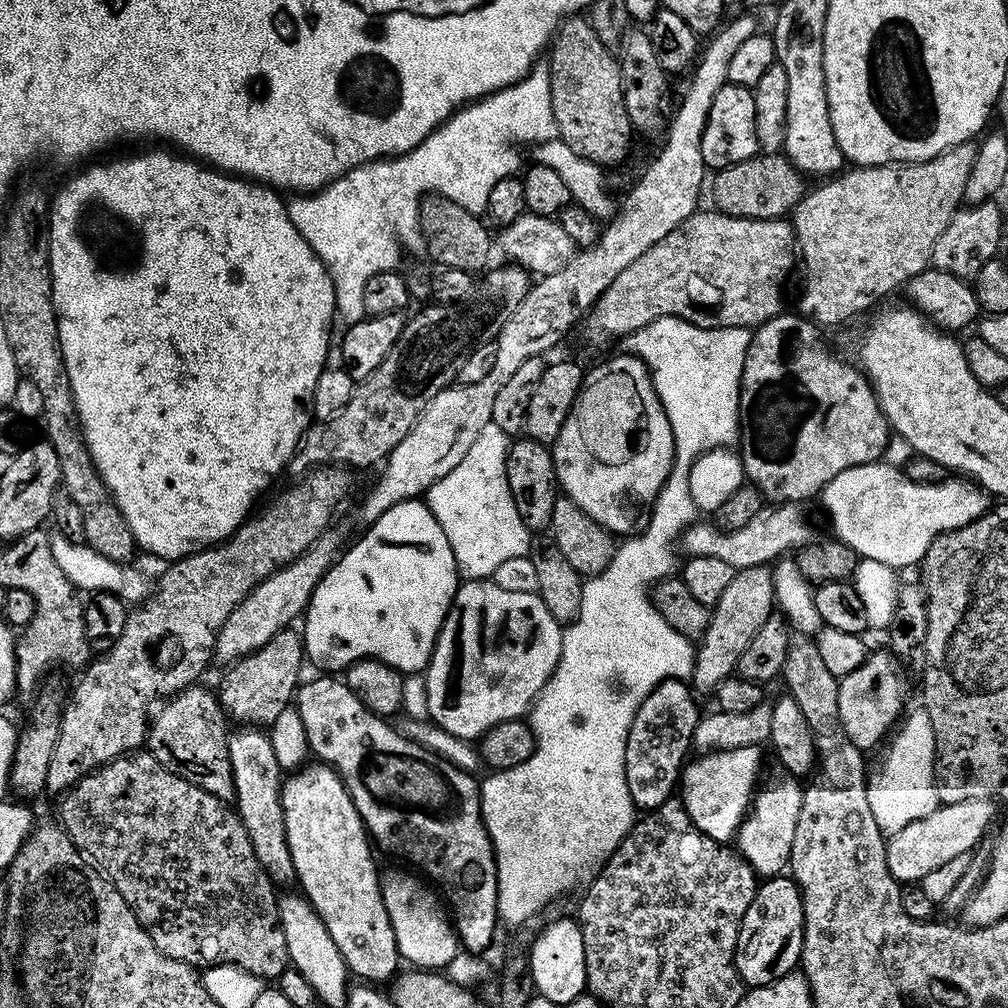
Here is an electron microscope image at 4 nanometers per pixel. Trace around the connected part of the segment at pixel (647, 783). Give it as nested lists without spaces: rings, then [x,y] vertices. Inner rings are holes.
[[[663,680],[654,686],[654,690],[650,690],[650,694],[646,694],[642,706],[638,706],[638,714],[634,714],[634,722],[626,738],[626,790],[630,790],[630,798],[637,809],[651,810],[673,799],[682,769],[689,759],[688,748],[690,752],[693,747],[692,735],[702,715],[702,709],[696,705],[695,698],[693,689],[685,681]]]

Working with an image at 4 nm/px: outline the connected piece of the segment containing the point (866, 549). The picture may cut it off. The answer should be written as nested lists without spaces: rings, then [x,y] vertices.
[[[884,463],[863,464],[842,470],[842,474],[829,482],[818,497],[819,503],[824,503],[828,511],[828,520],[836,531],[833,532],[835,539],[855,550],[857,557],[882,562],[897,570],[911,569],[924,559],[926,550],[938,536],[974,522],[990,507],[989,497],[975,483],[960,478],[945,478],[939,483],[920,483],[904,476],[899,467]]]

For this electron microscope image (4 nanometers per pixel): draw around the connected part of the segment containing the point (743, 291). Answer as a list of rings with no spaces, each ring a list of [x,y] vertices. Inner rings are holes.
[[[697,210],[692,213],[690,218],[686,218],[678,226],[674,226],[674,230],[670,230],[670,234],[666,234],[666,238],[662,238],[662,242],[654,242],[654,246],[650,246],[650,250],[646,250],[646,254],[634,258],[634,262],[630,262],[630,266],[626,266],[626,270],[622,270],[622,274],[618,274],[618,278],[614,278],[614,282],[610,282],[610,286],[606,286],[606,290],[596,299],[595,304],[587,313],[588,336],[596,344],[604,344],[607,340],[614,339],[615,336],[628,338],[642,326],[646,326],[663,316],[677,316],[679,320],[685,320],[699,328],[747,328],[755,330],[770,318],[781,315],[785,311],[784,283],[787,282],[792,267],[797,267],[797,264],[796,231],[792,229],[791,223],[787,219],[743,220],[737,216],[728,216],[725,212]]]

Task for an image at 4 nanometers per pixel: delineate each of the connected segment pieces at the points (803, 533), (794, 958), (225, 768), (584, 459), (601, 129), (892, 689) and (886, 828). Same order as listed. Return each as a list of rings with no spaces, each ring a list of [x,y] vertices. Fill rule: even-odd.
[[[795,503],[766,506],[748,525],[742,526],[742,530],[730,530],[729,532],[724,532],[712,522],[708,522],[708,524],[693,522],[689,528],[684,529],[683,555],[685,557],[719,558],[737,570],[759,564],[771,565],[777,558],[791,553],[801,544],[808,543],[810,539],[808,528],[804,525],[804,516],[796,508],[799,507]]]
[[[788,874],[769,876],[757,887],[754,894],[754,902],[746,909],[742,918],[742,926],[738,930],[738,942],[736,943],[736,973],[740,975],[748,988],[766,986],[786,973],[793,971],[801,963],[802,942],[804,941],[804,903],[802,894],[795,880]]]
[[[200,687],[185,688],[155,709],[148,725],[146,748],[166,770],[186,778],[186,782],[214,794],[219,800],[232,802],[236,791],[228,753],[230,721],[224,715],[217,693]]]
[[[627,355],[612,356],[585,371],[578,398],[558,434],[556,443],[550,448],[559,491],[569,496],[578,506],[582,506],[582,510],[586,510],[586,514],[590,514],[594,522],[598,522],[613,534],[631,533],[644,508],[651,504],[653,507],[657,503],[676,457],[672,427],[656,393],[648,366],[639,356]]]
[[[582,16],[561,21],[548,52],[551,105],[558,122],[559,139],[584,158],[601,166],[620,163],[628,154],[634,129],[626,112],[620,64],[615,53],[603,46]]]
[[[876,652],[873,656],[871,653],[854,671],[839,677],[838,714],[842,718],[842,726],[850,742],[854,742],[854,746],[862,750],[869,750],[868,748],[874,747],[888,731],[891,733],[892,723],[899,718],[900,711],[904,708],[901,665],[895,656],[884,652]]]
[[[922,706],[917,707],[916,721],[908,724],[900,733],[895,733],[896,741],[888,748],[888,753],[884,756],[884,765],[880,768],[880,773],[871,777],[868,785],[868,801],[872,807],[872,813],[876,816],[876,821],[885,837],[898,834],[902,826],[910,826],[918,818],[926,818],[926,814],[934,814],[934,810],[940,807],[942,801],[936,792],[936,778],[934,775],[934,765],[936,763],[936,739],[932,729],[932,719],[930,714]]]

